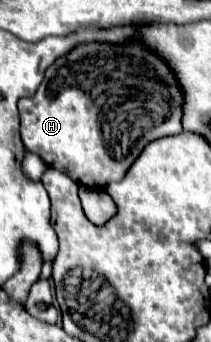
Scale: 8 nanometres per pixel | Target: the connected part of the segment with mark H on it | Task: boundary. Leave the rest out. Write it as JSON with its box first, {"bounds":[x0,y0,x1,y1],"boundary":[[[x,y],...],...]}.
{"bounds":[18,40,184,190],"boundary":[[[136,40],[124,44],[86,42],[74,46],[68,54],[56,58],[56,62],[46,68],[44,80],[32,98],[18,100],[20,134],[24,146],[38,154],[50,168],[58,168],[86,188],[104,190],[110,182],[124,178],[128,166],[146,144],[160,136],[182,132],[182,106],[184,92],[176,84],[170,66],[164,58],[158,58],[154,50],[148,50]]]}

